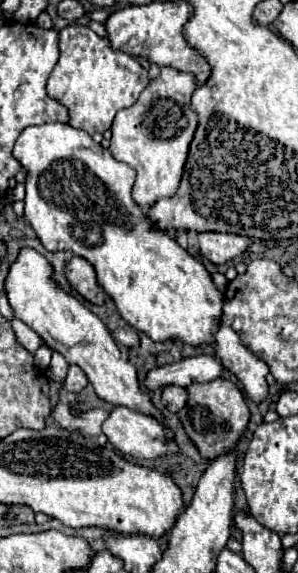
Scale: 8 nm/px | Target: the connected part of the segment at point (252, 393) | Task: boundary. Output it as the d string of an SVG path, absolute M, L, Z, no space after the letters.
M225 324L219 326L219 330L213 336L213 350L215 356L223 362L223 366L243 382L251 400L261 402L267 396L265 376L269 372L269 366L241 344L233 328Z

